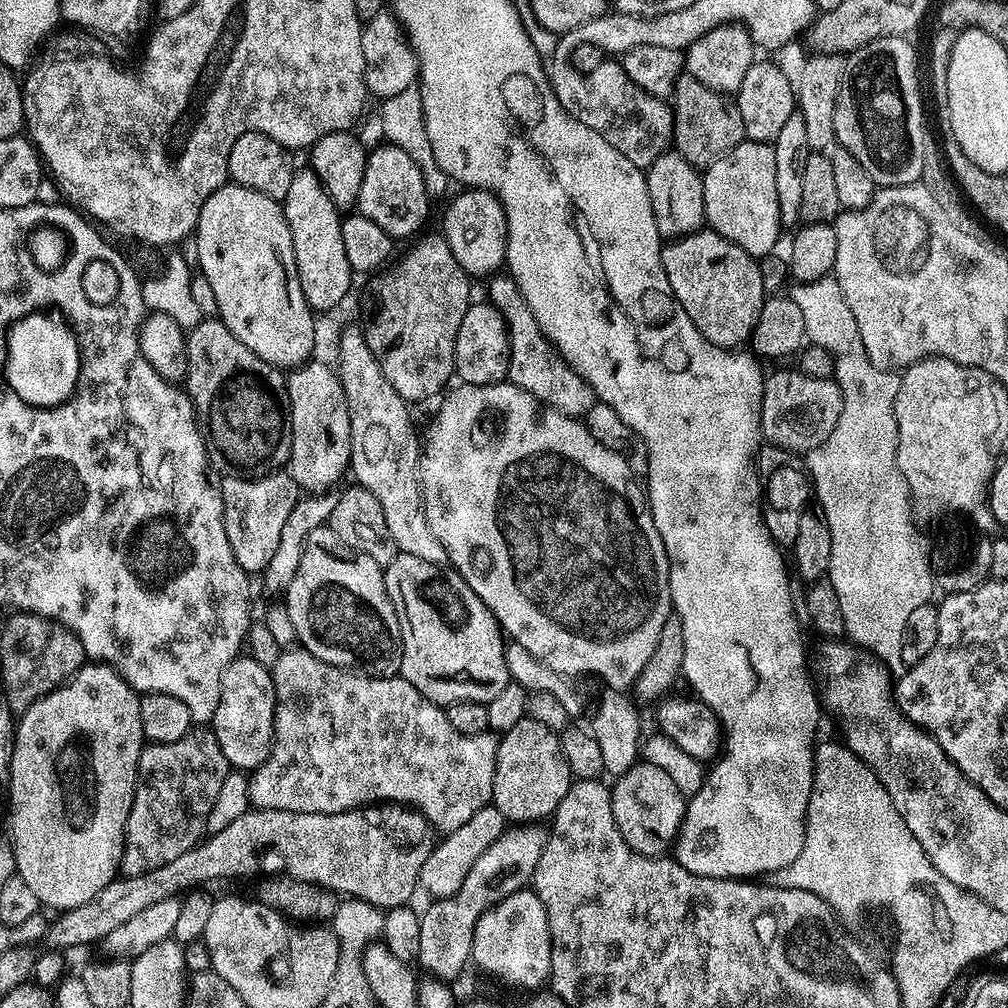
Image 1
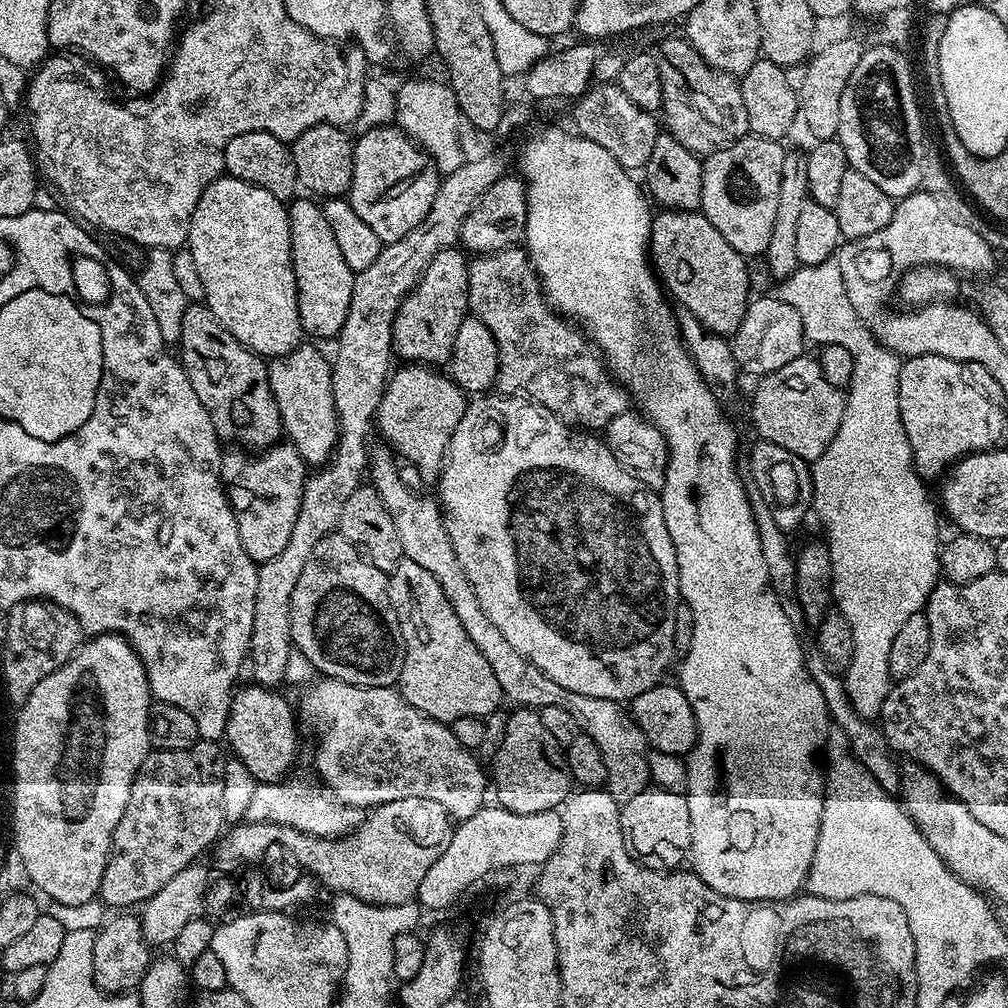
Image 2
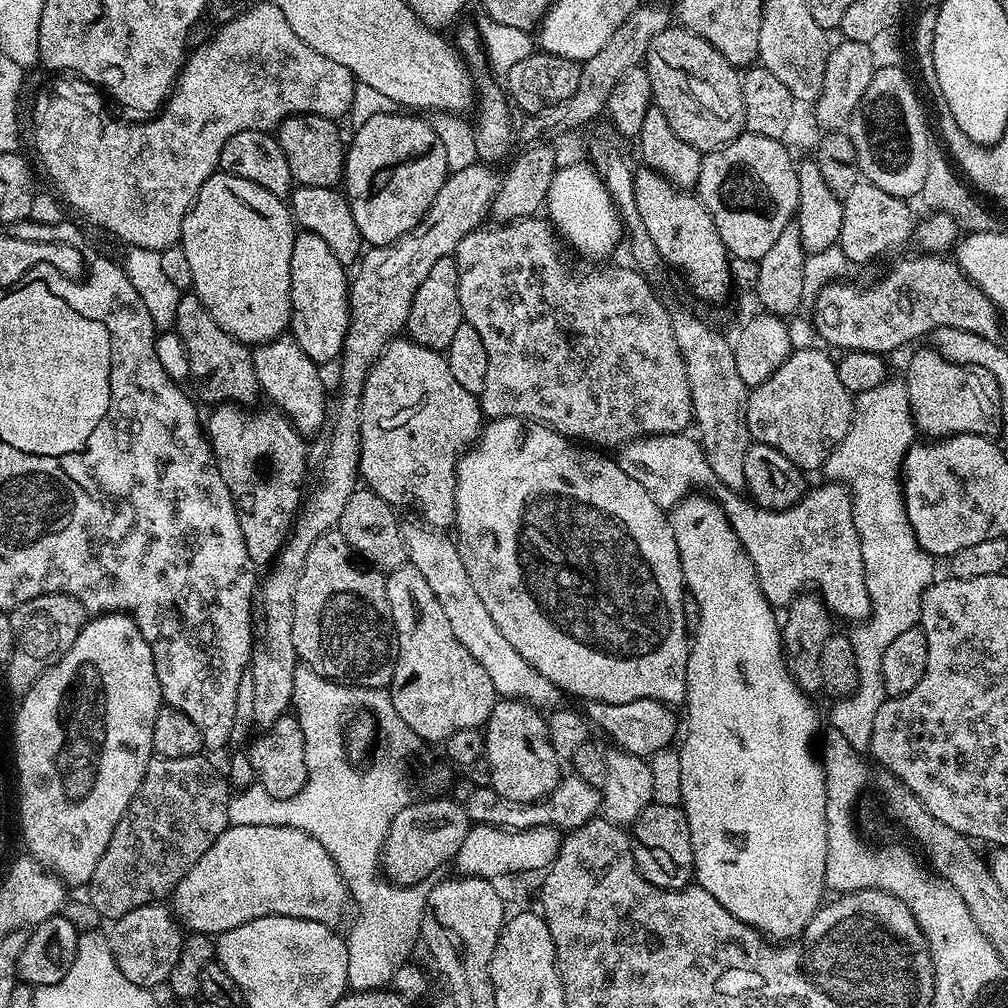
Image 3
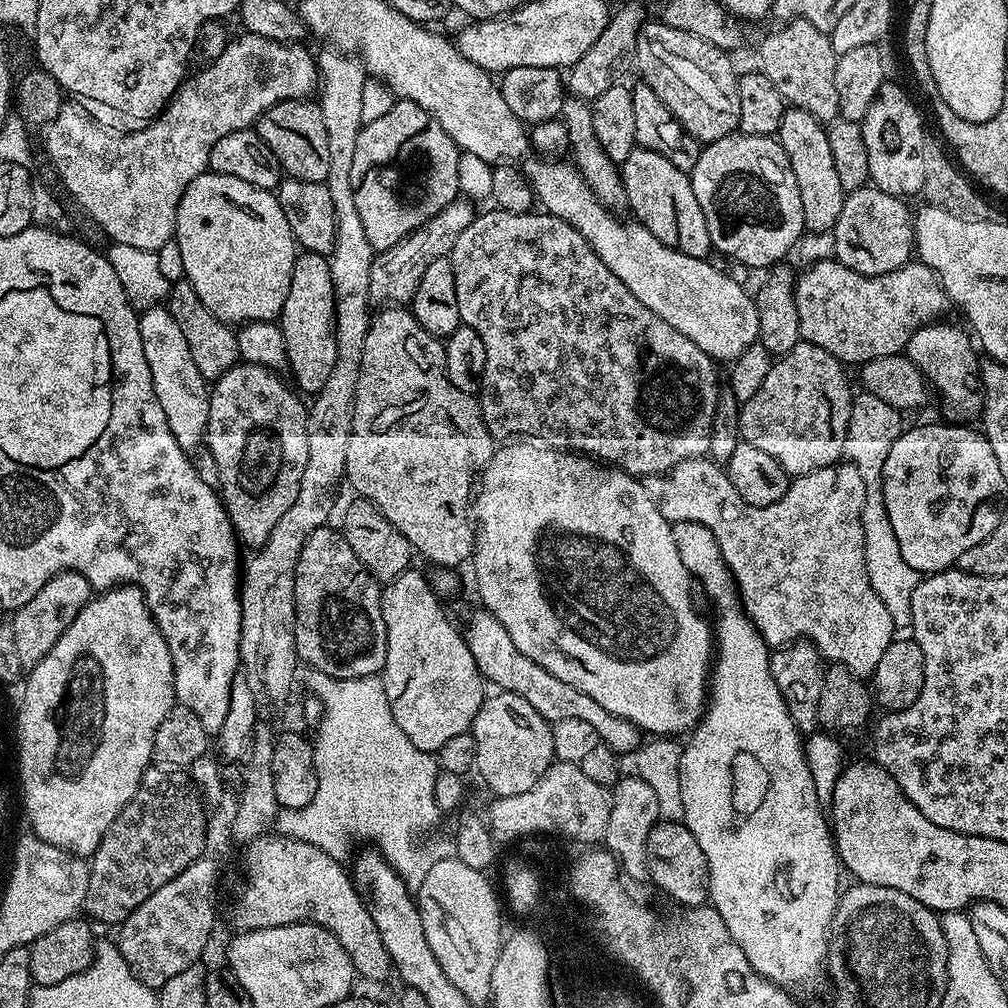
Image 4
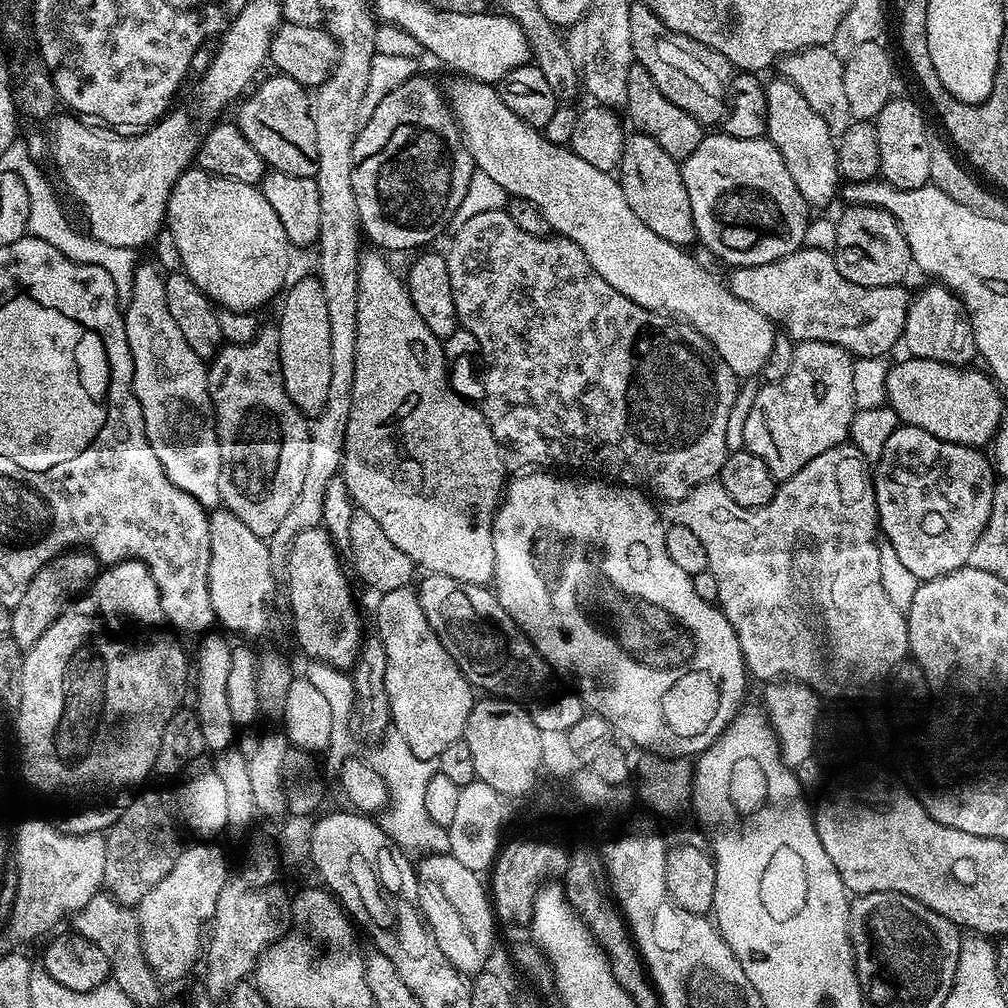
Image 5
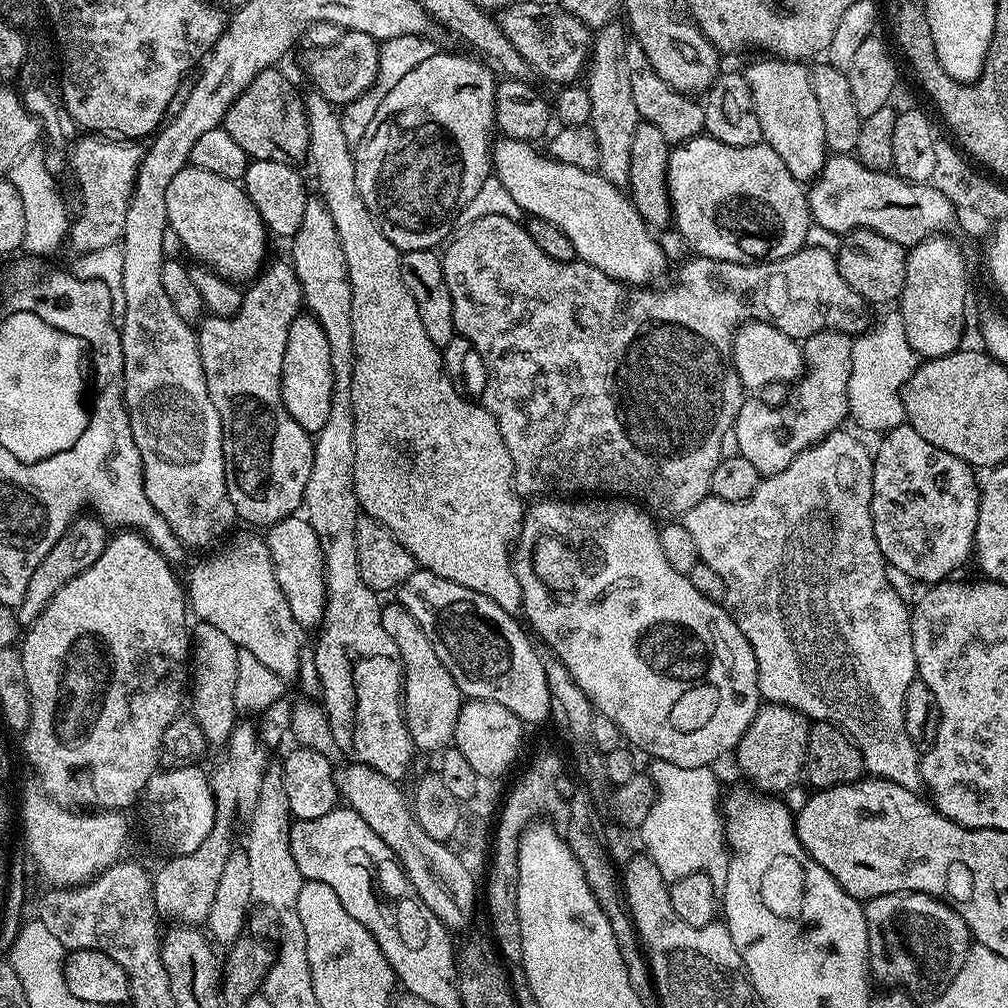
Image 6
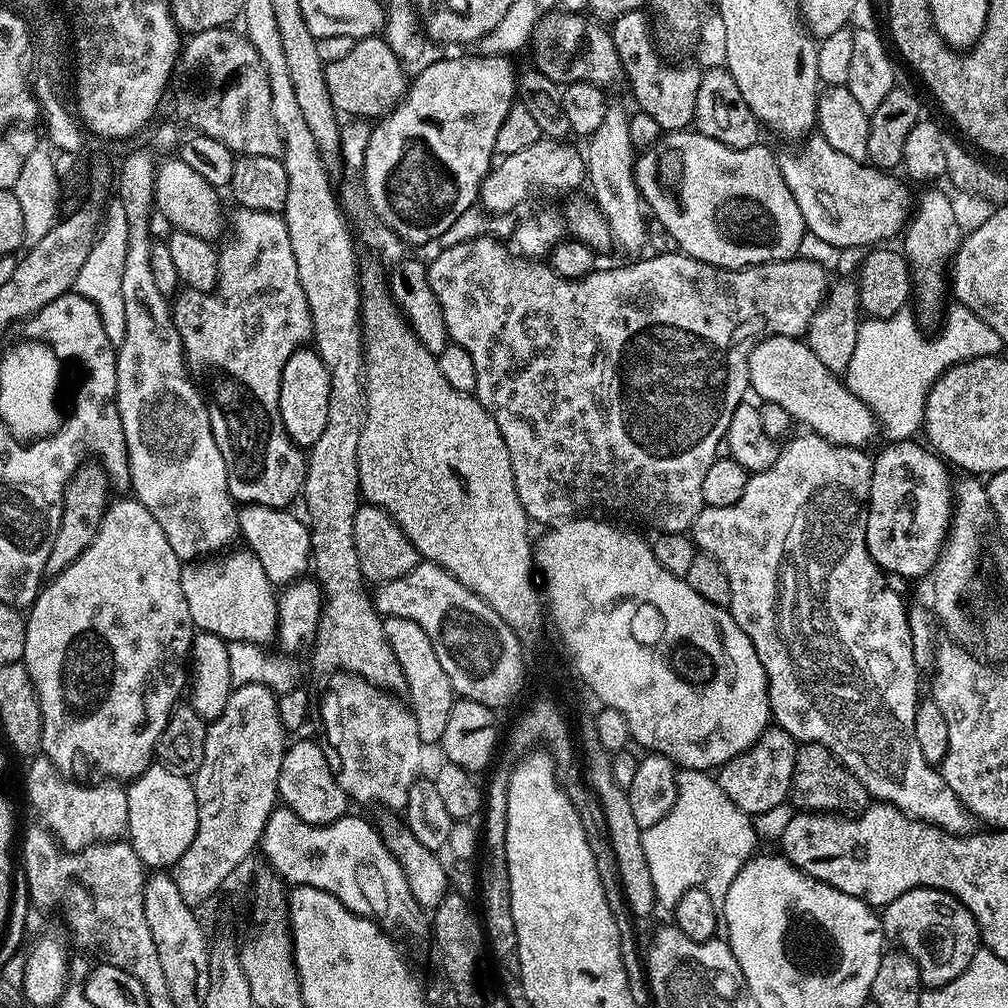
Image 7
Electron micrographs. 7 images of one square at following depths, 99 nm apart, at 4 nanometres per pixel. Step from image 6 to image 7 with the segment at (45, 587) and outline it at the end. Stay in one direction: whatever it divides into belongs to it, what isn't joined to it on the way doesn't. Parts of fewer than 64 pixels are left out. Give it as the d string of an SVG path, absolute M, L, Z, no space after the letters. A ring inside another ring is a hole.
M85 459L64 487L64 509L58 526L58 534L54 534L54 546L50 546L50 558L46 558L44 567L45 577L51 578L62 574L66 566L70 566L81 554L88 549L94 536L98 534L98 526L104 521L104 509L110 503L110 481L104 465L95 459Z

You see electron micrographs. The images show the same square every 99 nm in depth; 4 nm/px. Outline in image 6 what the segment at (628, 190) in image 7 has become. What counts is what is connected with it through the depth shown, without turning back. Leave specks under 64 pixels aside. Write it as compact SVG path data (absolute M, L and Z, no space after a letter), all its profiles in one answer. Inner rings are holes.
M621 23L607 24L595 33L586 74L586 87L591 104L589 125L598 142L598 171L612 185L624 188L629 180L631 139L634 138L634 130L642 121L634 98L631 97L630 70L627 69L626 61L626 46L630 43L628 32L619 24Z

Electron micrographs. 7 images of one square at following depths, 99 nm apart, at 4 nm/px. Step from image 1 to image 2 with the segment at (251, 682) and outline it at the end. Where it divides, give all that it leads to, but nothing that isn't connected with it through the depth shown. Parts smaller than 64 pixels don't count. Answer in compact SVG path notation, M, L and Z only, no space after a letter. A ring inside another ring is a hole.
M255 682L237 687L224 731L230 752L232 747L231 755L240 760L250 770L253 778L262 784L281 783L296 758L298 720L294 715L293 705L291 708L278 693L279 691L270 688L261 688Z

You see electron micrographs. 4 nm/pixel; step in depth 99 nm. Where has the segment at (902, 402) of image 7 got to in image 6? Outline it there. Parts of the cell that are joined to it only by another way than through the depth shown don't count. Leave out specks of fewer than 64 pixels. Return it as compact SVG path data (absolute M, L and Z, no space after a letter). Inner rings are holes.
M898 318L884 320L877 326L876 332L872 331L865 331L852 341L849 417L868 432L886 434L890 429L899 428L905 423L903 390L917 370L920 360L910 342L906 342L906 330Z

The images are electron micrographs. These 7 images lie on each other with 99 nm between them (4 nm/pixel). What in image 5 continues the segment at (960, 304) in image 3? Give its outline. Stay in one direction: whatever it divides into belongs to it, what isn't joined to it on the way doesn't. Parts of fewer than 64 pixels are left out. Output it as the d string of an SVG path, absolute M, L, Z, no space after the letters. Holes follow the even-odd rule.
M801 246L798 251L769 264L753 268L733 267L729 272L726 285L733 294L762 310L762 314L766 314L766 318L783 329L793 341L830 342L842 346L856 358L884 358L895 344L897 347L901 343L910 292L900 284L885 288L852 284L838 274L836 257L831 251Z

